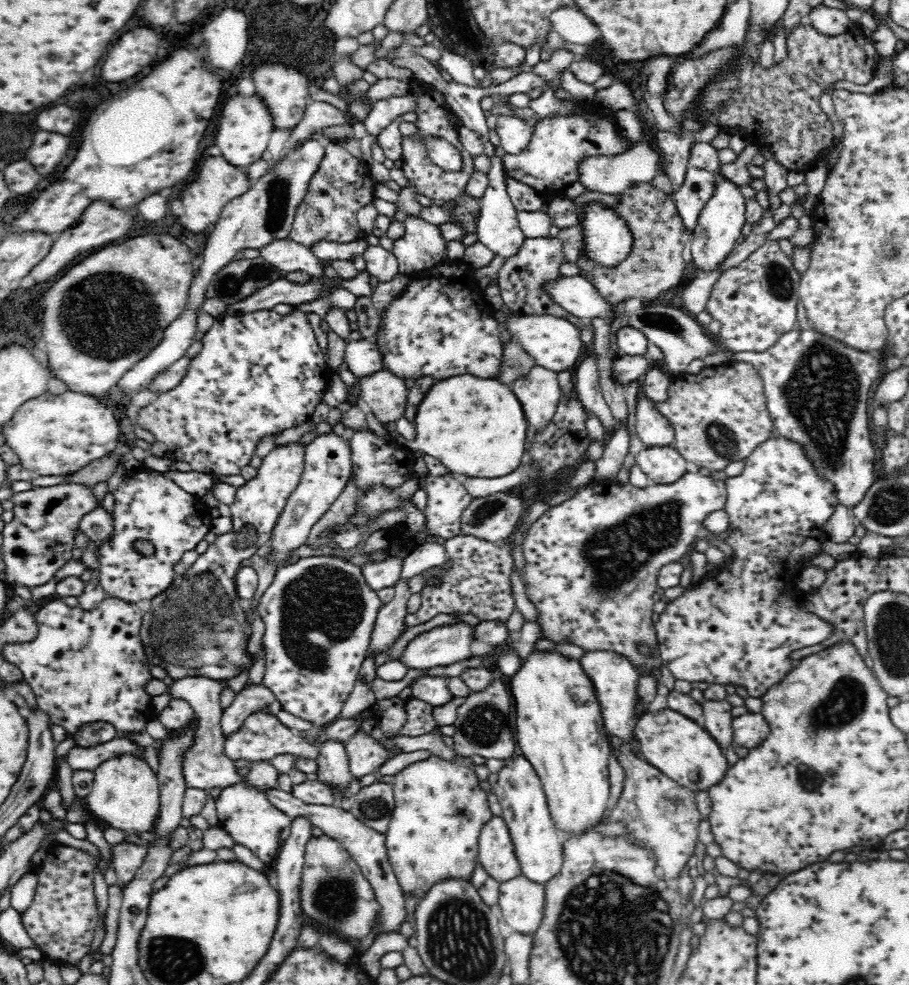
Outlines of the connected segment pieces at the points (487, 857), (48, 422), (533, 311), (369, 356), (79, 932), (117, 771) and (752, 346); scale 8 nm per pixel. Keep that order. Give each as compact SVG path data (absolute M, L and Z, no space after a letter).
M492 816L492 820L484 824L479 836L477 860L485 873L500 884L521 875L518 859L514 855L514 845L503 817Z
M66 391L61 395L48 392L26 402L10 422L6 422L2 432L8 445L20 457L20 463L35 476L68 476L76 474L93 460L113 456L121 434L115 414L96 398L79 392Z
M526 238L520 250L514 256L505 258L502 268L499 270L499 286L503 306L511 312L523 316L554 315L561 317L566 312L559 304L556 304L543 290L541 286L546 281L560 277L559 266L563 261L563 247L556 238Z
M372 340L351 341L346 345L344 359L356 376L370 376L384 370L384 353Z
M51 844L47 853L46 859L36 868L38 882L34 900L21 912L22 924L35 947L43 954L40 961L46 960L58 967L78 966L80 960L90 952L95 930L98 928L99 914L94 890L97 860L90 852L69 845Z
M122 753L102 762L93 773L92 791L85 796L83 805L110 827L130 834L149 834L159 809L159 780L146 759L142 755Z
M776 240L769 242L760 249L751 252L740 264L727 268L718 275L712 285L707 308L716 320L722 322L722 328L717 334L721 346L727 352L766 352L772 348L782 333L797 328L796 302L800 298L800 273L795 269L793 260L784 253Z

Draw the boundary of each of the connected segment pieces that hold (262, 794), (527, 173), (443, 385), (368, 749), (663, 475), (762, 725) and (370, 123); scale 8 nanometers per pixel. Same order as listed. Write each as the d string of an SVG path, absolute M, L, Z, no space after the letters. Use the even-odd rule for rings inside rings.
M267 760L248 763L249 771L243 779L223 788L215 800L219 824L228 830L234 842L250 848L260 861L273 862L279 854L281 842L278 839L284 828L291 826L291 818L280 812L268 799L268 790L277 788L278 770Z
M562 87L554 91L554 98L576 105L576 112L541 117L533 127L533 136L526 150L518 155L506 154L503 159L506 177L524 182L541 195L557 193L574 184L574 171L588 156L616 156L631 149L631 141L621 134L617 126L616 111L605 110L594 100L577 100Z
M463 375L446 378L430 388L426 392L430 396L424 398L424 402L418 406L418 414L414 418L418 436L416 442L408 442L404 446L408 450L428 452L436 458L440 458L449 472L463 477L474 478L500 478L514 472L520 466L520 456L524 452L524 442L528 430L527 420L522 414L522 406L518 397L514 396L506 386L502 386L496 379L480 379L476 376Z
M363 730L354 733L344 745L349 758L352 780L374 772L376 768L394 756Z
M672 446L645 448L635 457L651 484L674 484L686 474L686 459Z
M747 713L732 722L734 743L752 750L770 734L770 725L760 713Z
M409 95L402 97L388 96L378 100L365 123L368 134L380 134L384 128L400 119L401 115L414 112L414 106L416 106L416 101Z

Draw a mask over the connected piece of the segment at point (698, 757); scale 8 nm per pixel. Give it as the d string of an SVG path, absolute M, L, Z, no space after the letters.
M670 708L660 712L646 711L637 720L632 727L634 742L638 742L640 754L646 758L646 762L662 771L662 774L692 791L708 791L724 778L730 767L725 752L697 722L694 724L689 717Z

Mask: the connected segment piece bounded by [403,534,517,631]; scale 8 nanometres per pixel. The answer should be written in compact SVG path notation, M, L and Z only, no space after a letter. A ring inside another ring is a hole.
M474 535L454 536L445 542L448 558L452 558L453 569L449 573L439 570L429 571L428 577L440 575L443 585L437 588L425 587L420 593L423 599L422 607L416 614L406 614L403 630L410 630L414 626L425 624L437 614L472 613L483 621L504 620L515 611L515 595L513 590L514 557L508 546L495 543Z

